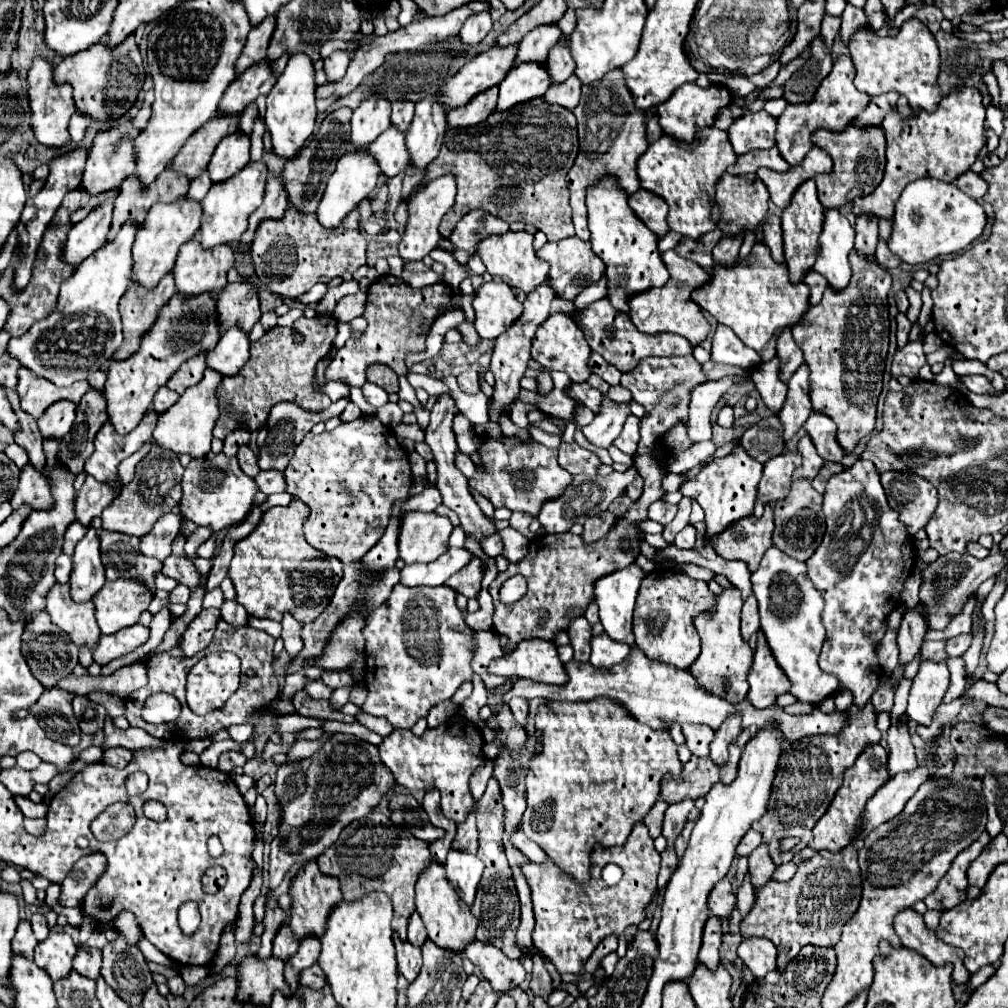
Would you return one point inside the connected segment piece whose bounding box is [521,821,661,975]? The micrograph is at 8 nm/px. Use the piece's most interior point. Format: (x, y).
(571, 919)

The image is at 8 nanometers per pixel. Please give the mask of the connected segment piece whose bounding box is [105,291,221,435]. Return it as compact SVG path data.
M205 291L199 295L175 293L167 305L161 307L155 325L141 337L141 345L129 359L113 361L109 365L109 375L105 383L105 399L109 419L121 435L133 431L139 425L139 419L145 411L151 409L155 391L169 381L169 377L191 357L199 353L209 353L219 337L219 315L217 301L213 299L213 291Z

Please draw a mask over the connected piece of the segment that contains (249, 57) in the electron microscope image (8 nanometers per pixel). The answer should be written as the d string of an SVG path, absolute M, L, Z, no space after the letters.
M275 15L263 19L263 23L259 23L257 27L251 29L243 55L239 57L239 73L265 57L273 31L275 31Z

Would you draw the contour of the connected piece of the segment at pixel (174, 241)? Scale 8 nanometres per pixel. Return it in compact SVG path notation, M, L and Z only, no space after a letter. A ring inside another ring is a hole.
M187 195L179 197L173 203L163 203L157 201L147 217L143 227L139 229L139 235L135 239L135 247L133 247L133 255L135 255L135 271L133 271L133 281L139 281L145 287L155 287L155 283L159 283L159 279L173 269L175 265L175 257L179 253L179 247L191 239L195 235L195 231L199 229L203 217L203 207L199 201L187 199Z

